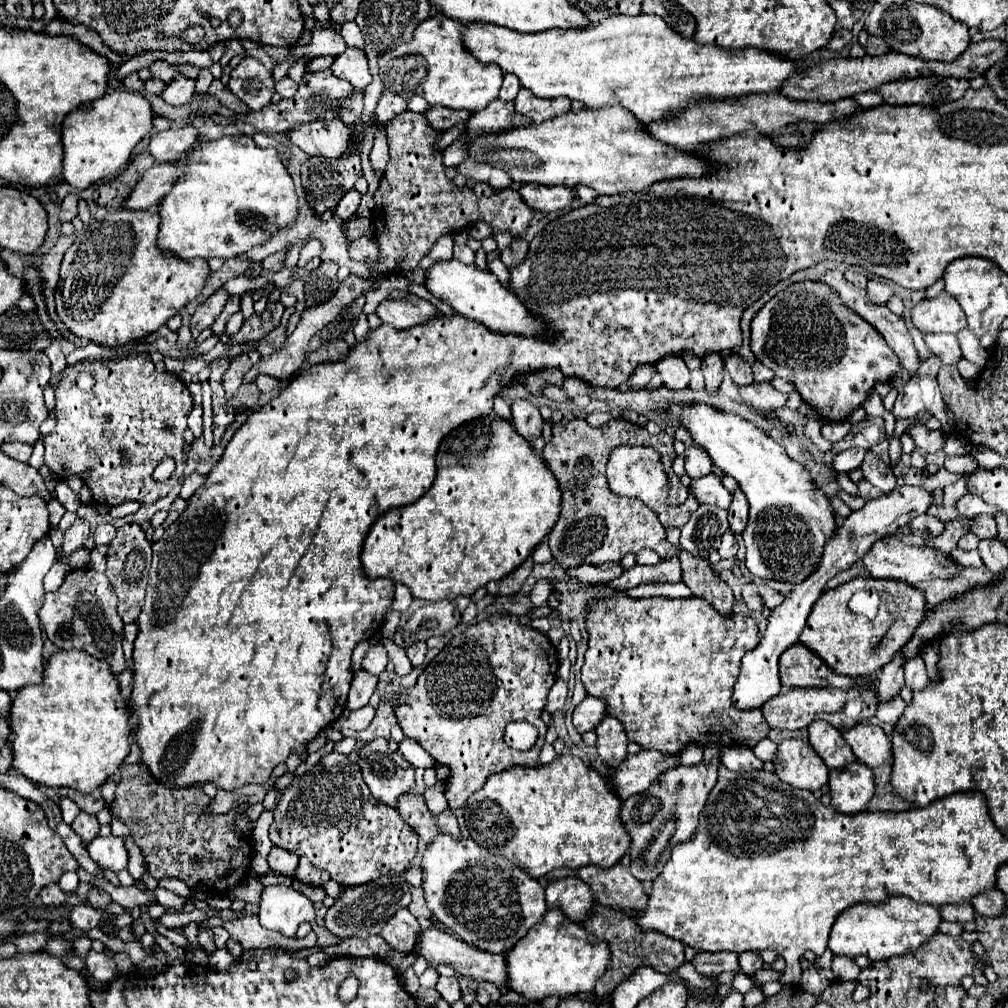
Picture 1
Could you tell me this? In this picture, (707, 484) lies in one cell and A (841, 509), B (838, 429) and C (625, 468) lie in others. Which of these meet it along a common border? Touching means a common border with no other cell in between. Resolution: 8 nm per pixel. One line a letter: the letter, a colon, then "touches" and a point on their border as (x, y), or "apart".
A: apart
B: apart
C: touches (695, 498)

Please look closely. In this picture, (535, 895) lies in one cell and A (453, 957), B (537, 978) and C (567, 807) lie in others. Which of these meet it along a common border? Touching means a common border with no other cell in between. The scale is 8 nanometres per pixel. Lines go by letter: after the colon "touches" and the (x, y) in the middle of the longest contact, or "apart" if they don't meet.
A: touches (476, 947)
B: touches (526, 932)
C: touches (504, 858)

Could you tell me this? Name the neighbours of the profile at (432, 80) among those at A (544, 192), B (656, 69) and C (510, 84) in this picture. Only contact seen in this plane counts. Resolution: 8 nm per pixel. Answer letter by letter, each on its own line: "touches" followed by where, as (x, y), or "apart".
A: apart
B: touches (474, 56)
C: touches (500, 86)

